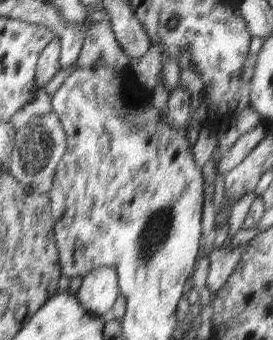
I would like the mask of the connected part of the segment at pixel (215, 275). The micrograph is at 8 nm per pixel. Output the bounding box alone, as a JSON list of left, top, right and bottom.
[206,244,246,297]

